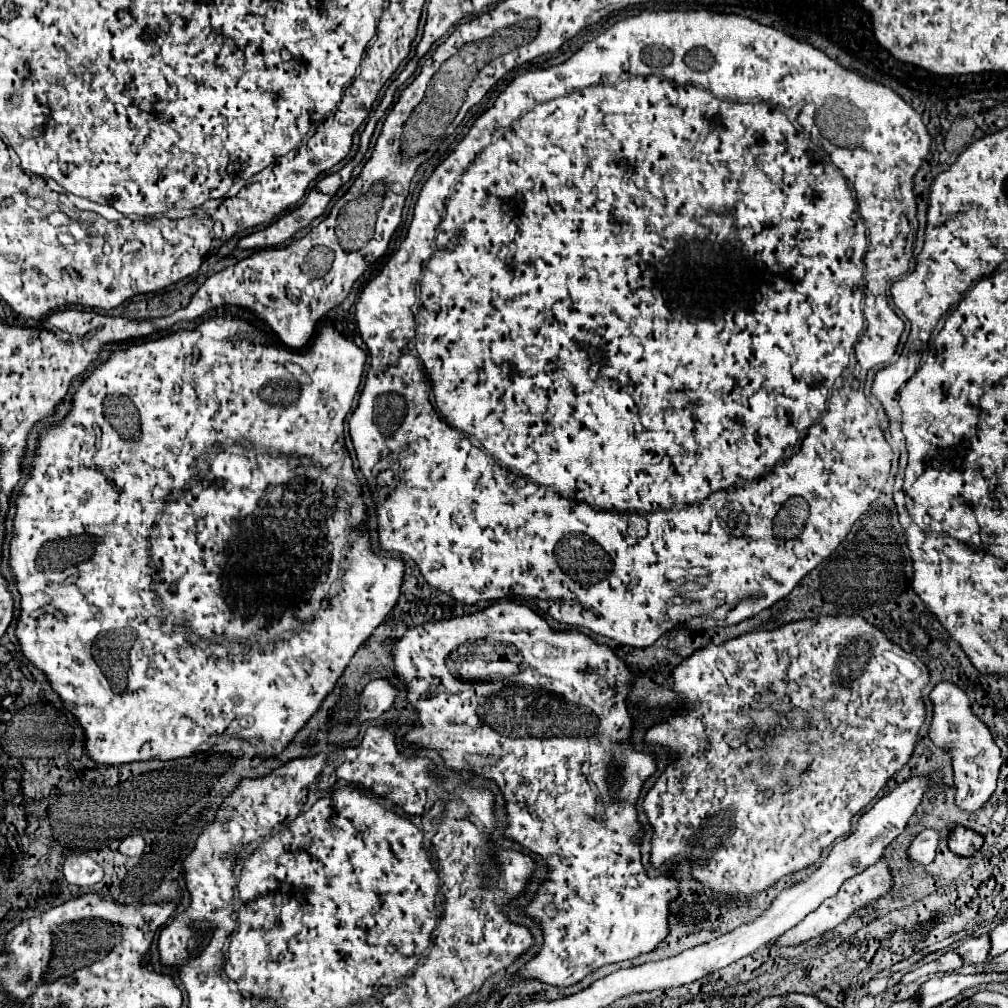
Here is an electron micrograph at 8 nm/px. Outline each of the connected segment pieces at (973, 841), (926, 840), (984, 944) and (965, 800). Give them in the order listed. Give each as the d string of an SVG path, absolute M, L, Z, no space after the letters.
M956 828L948 838L948 848L958 856L974 856L984 844L984 838L972 830Z
M922 830L910 844L908 856L914 864L930 864L936 856L940 834L936 830Z
M988 936L968 938L956 948L956 952L962 956L964 964L982 964L982 962L986 962L988 950L990 950L990 938Z
M940 682L930 692L930 700L934 702L930 738L936 746L946 748L952 756L958 808L964 812L980 812L996 790L996 780L1002 766L1000 748L996 746L986 726L982 726L982 722L974 718L974 714L970 712L970 700L966 698L966 694L962 694L962 690L958 690L958 686L950 682Z

